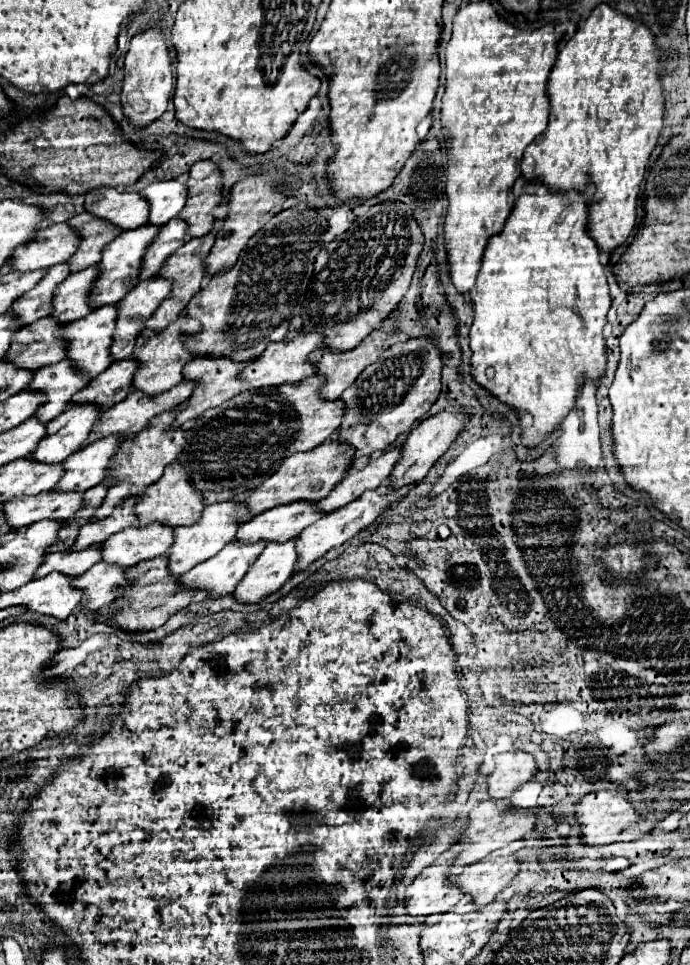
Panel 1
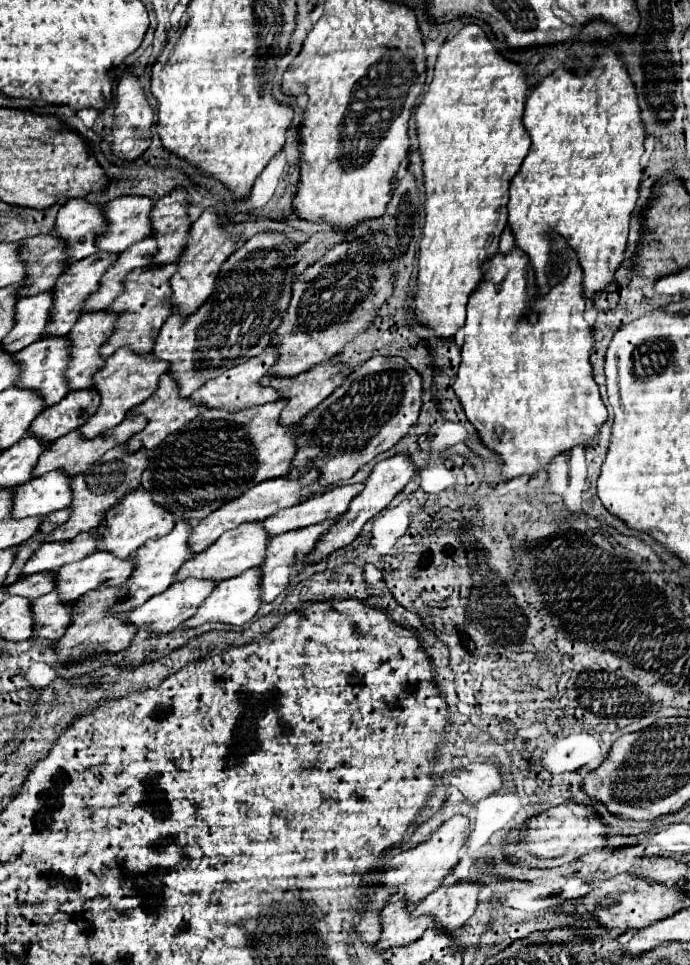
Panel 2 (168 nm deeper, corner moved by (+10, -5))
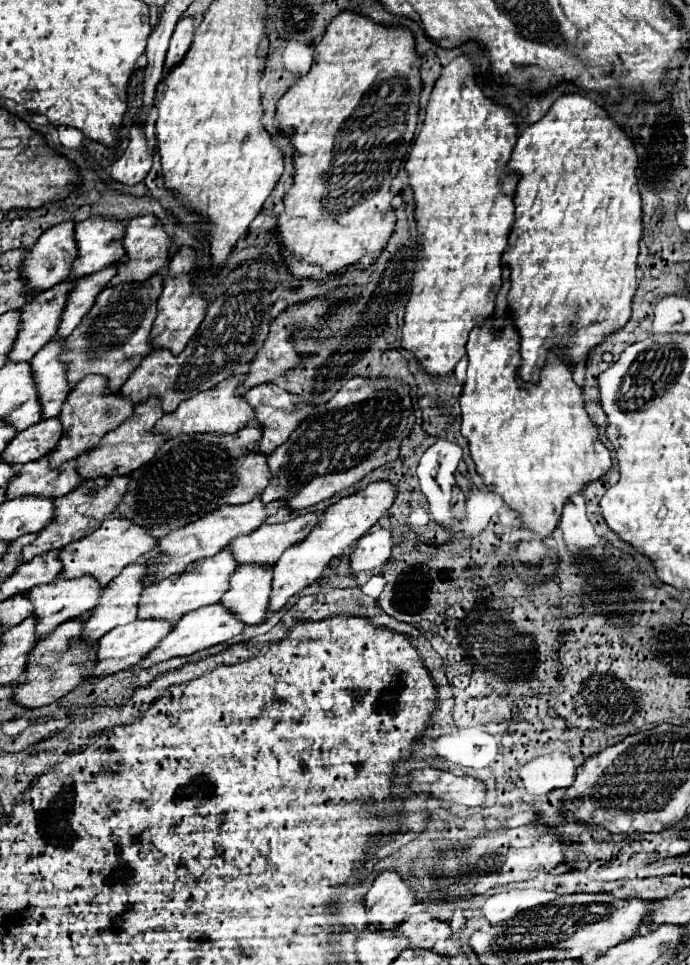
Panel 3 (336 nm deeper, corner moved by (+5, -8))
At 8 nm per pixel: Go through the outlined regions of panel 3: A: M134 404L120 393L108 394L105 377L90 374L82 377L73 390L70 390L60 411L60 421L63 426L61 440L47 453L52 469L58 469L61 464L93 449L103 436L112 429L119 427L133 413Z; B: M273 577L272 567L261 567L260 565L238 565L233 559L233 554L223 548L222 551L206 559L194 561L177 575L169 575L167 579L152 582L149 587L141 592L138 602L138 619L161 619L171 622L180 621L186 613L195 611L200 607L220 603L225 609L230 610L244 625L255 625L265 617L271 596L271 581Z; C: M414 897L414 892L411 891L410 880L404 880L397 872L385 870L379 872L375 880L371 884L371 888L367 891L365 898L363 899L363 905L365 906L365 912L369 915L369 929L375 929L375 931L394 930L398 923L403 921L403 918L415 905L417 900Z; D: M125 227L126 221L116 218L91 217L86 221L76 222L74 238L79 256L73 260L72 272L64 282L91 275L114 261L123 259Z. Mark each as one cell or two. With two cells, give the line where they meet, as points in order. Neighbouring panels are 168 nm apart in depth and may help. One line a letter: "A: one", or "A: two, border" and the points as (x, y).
A: one
B: two, border (238, 565), (228, 578), (228, 586), (218, 602)
C: one
D: one

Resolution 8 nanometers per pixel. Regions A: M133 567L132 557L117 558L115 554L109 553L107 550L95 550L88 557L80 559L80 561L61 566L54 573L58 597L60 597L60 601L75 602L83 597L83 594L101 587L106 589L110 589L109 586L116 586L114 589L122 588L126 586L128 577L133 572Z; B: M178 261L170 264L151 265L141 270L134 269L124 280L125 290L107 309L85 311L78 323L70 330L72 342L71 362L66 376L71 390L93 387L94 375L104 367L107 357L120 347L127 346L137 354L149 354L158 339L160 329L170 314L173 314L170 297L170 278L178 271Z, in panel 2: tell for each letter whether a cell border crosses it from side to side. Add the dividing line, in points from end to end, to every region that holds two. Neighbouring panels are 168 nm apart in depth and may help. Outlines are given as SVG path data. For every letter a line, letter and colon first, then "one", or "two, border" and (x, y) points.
A: one
B: two, border (106, 309), (121, 314), (113, 327), (112, 333), (99, 349), (106, 357)

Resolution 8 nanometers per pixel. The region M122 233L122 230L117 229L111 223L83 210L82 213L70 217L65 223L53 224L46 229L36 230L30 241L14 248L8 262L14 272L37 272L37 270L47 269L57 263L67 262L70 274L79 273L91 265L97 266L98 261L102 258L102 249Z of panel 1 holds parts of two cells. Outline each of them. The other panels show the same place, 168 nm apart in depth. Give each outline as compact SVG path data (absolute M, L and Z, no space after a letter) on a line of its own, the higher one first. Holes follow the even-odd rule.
M85 210L65 222L79 238L79 245L75 249L74 255L67 261L70 274L82 272L91 265L97 266L98 261L102 258L102 249L123 233L111 223L94 217Z
M65 223L36 230L30 241L17 245L8 262L14 272L37 272L57 263L65 263L74 255L79 238Z

